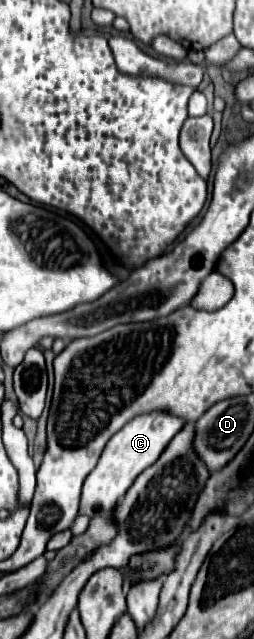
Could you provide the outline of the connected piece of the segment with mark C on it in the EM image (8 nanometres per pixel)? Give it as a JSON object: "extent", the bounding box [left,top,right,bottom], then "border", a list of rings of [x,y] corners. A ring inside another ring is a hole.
{"extent":[80,412,186,516],"border":[[[146,412],[146,414],[132,418],[122,430],[118,430],[108,440],[96,468],[84,480],[80,514],[96,516],[96,514],[106,514],[106,512],[114,510],[114,506],[126,494],[126,490],[132,486],[136,476],[160,458],[164,448],[184,428],[184,424],[186,424],[184,418],[178,418],[170,412]]]}

